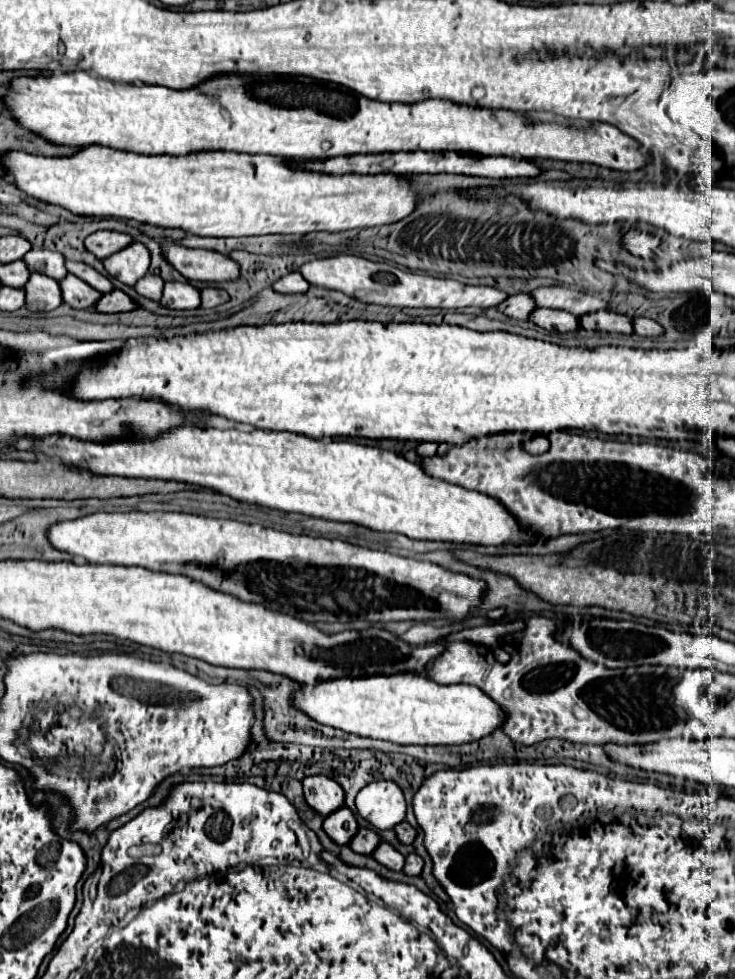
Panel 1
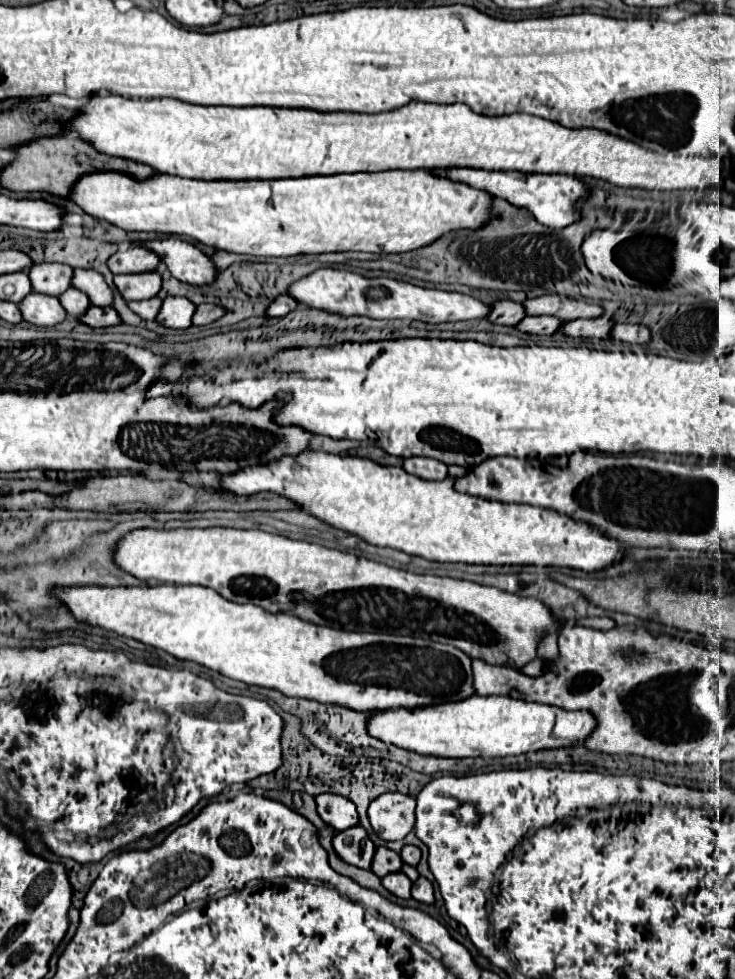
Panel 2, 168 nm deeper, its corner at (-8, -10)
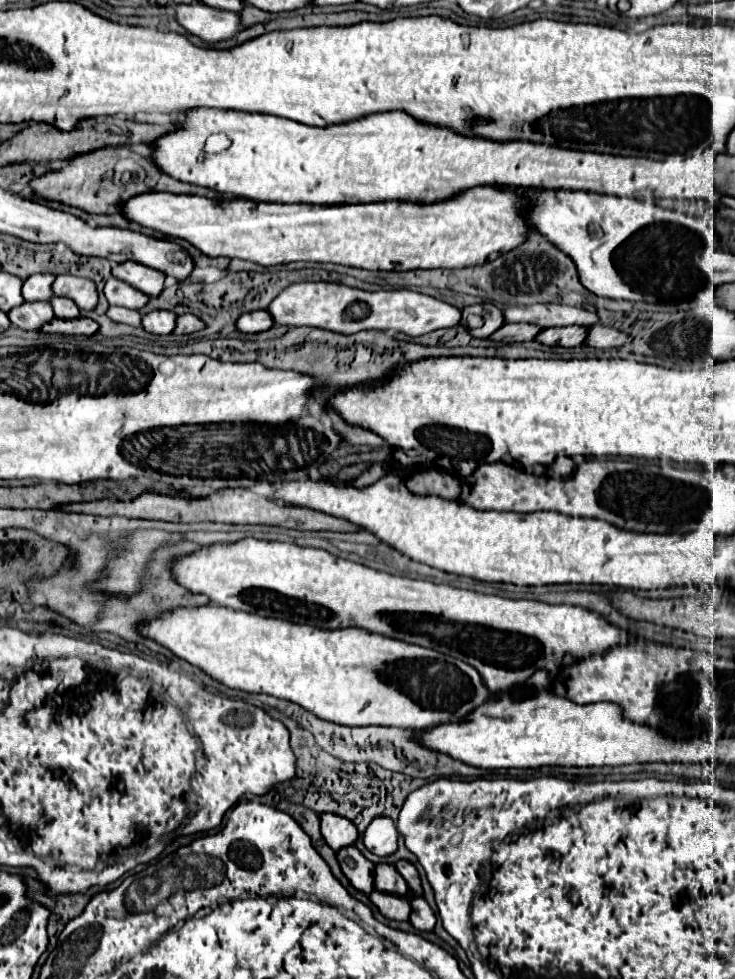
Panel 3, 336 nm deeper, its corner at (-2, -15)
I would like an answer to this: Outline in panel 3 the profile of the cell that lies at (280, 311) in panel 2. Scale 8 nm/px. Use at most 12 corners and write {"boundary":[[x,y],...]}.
{"boundary":[[268,310],[238,318],[240,332],[262,332],[274,326]]}

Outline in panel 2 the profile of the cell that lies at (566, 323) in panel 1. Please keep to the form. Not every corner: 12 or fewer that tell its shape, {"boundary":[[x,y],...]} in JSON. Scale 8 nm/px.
{"boundary":[[526,317],[516,329],[530,335],[552,335],[562,321]]}

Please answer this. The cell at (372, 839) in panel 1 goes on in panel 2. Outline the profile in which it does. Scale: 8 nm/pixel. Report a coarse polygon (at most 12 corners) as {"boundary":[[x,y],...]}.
{"boundary":[[378,847],[372,871],[382,879],[402,871],[402,859],[388,847]]}

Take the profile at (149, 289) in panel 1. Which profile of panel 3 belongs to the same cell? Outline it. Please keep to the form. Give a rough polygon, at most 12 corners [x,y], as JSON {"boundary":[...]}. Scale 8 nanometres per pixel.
{"boundary":[[110,306],[108,316],[114,322],[140,326],[142,314],[120,306]]}

